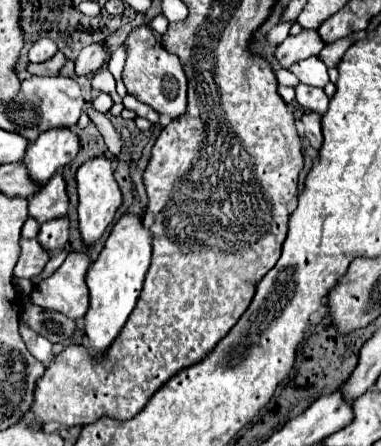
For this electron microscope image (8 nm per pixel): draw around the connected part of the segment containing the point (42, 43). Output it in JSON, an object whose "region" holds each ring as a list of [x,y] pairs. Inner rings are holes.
{"region":[[[38,39],[30,49],[30,61],[32,63],[44,63],[58,51],[56,43],[52,39]]]}

